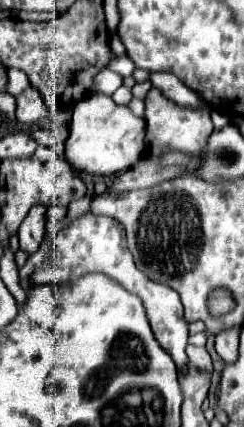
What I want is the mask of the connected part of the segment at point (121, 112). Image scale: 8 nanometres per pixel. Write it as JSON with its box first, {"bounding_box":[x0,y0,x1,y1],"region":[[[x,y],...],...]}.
{"bounding_box":[65,93,145,175],"region":[[[91,93],[73,105],[73,119],[65,147],[65,159],[75,167],[75,171],[91,175],[119,175],[137,165],[143,157],[145,121],[133,115],[129,107],[117,105],[111,97]]]}

